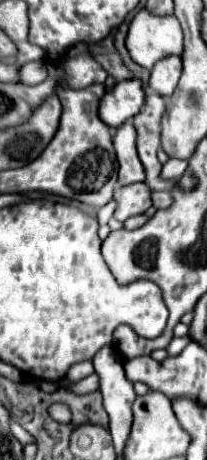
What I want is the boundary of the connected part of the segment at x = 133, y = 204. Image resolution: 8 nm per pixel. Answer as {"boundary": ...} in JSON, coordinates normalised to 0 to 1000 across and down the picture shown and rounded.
{"boundary":[[[638,398],[618,407],[570,407],[551,415],[551,437],[560,437],[551,476],[570,480],[676,467],[734,446],[725,411],[705,407],[705,398]]]}

